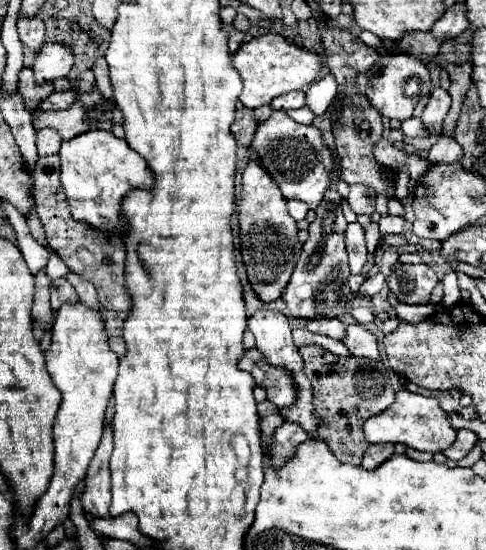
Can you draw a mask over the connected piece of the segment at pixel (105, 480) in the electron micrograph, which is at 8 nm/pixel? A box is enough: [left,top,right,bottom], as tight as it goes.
[82,423,114,517]

